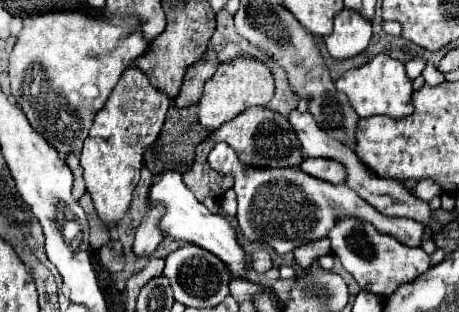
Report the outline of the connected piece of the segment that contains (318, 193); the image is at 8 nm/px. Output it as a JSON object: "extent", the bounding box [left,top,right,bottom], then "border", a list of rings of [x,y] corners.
{"extent":[208,144,424,254],"border":[[[218,144],[208,154],[208,164],[218,174],[230,174],[234,178],[234,192],[238,200],[238,226],[248,242],[264,242],[278,254],[294,252],[306,242],[316,242],[326,238],[330,230],[342,218],[358,218],[360,222],[370,222],[382,234],[398,238],[406,246],[420,246],[424,224],[412,218],[390,218],[378,214],[368,202],[362,202],[354,190],[346,184],[328,184],[320,178],[304,174],[300,168],[252,168],[242,166],[234,150],[226,144]]]}

